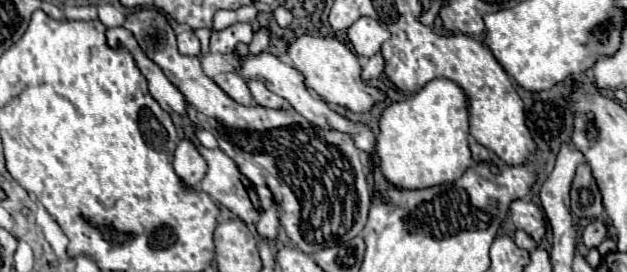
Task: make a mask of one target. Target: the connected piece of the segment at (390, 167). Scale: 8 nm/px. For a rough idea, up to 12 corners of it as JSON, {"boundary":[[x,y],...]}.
{"boundary":[[448,78],[382,112],[382,174],[398,188],[472,166],[468,98]]}

